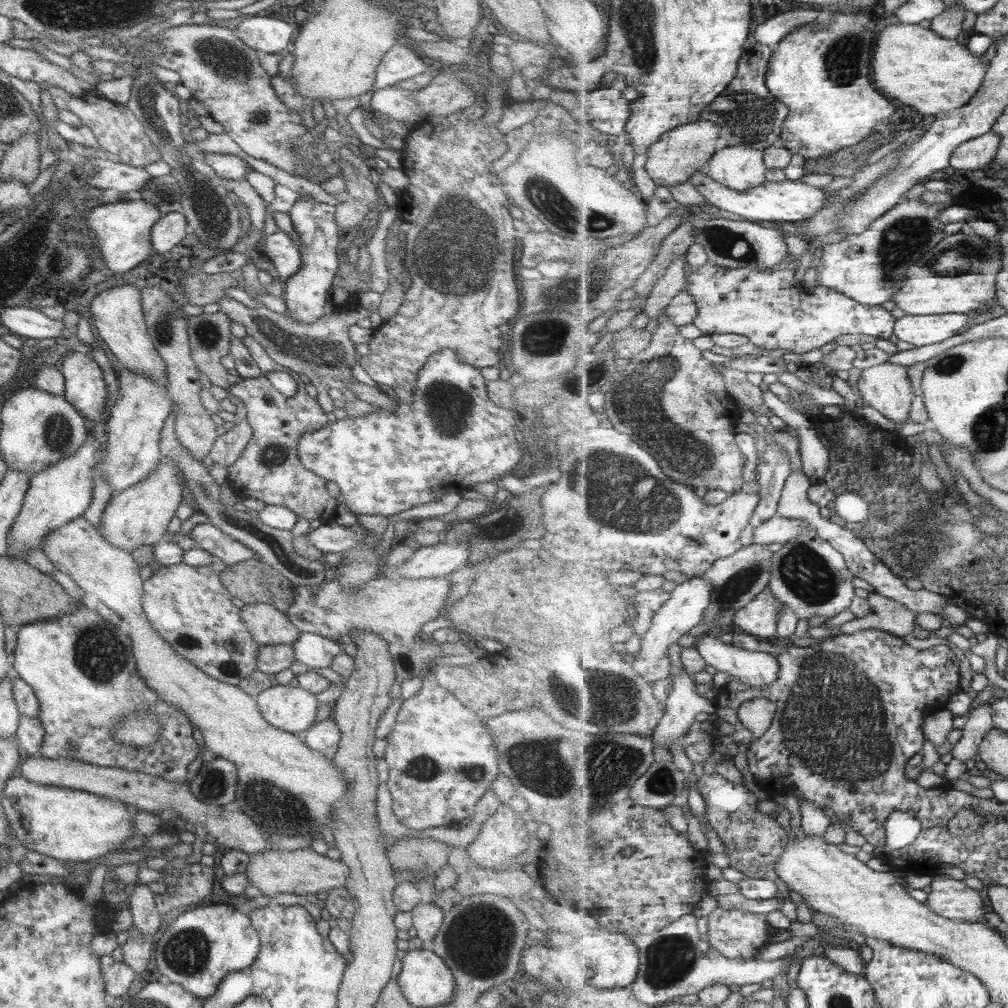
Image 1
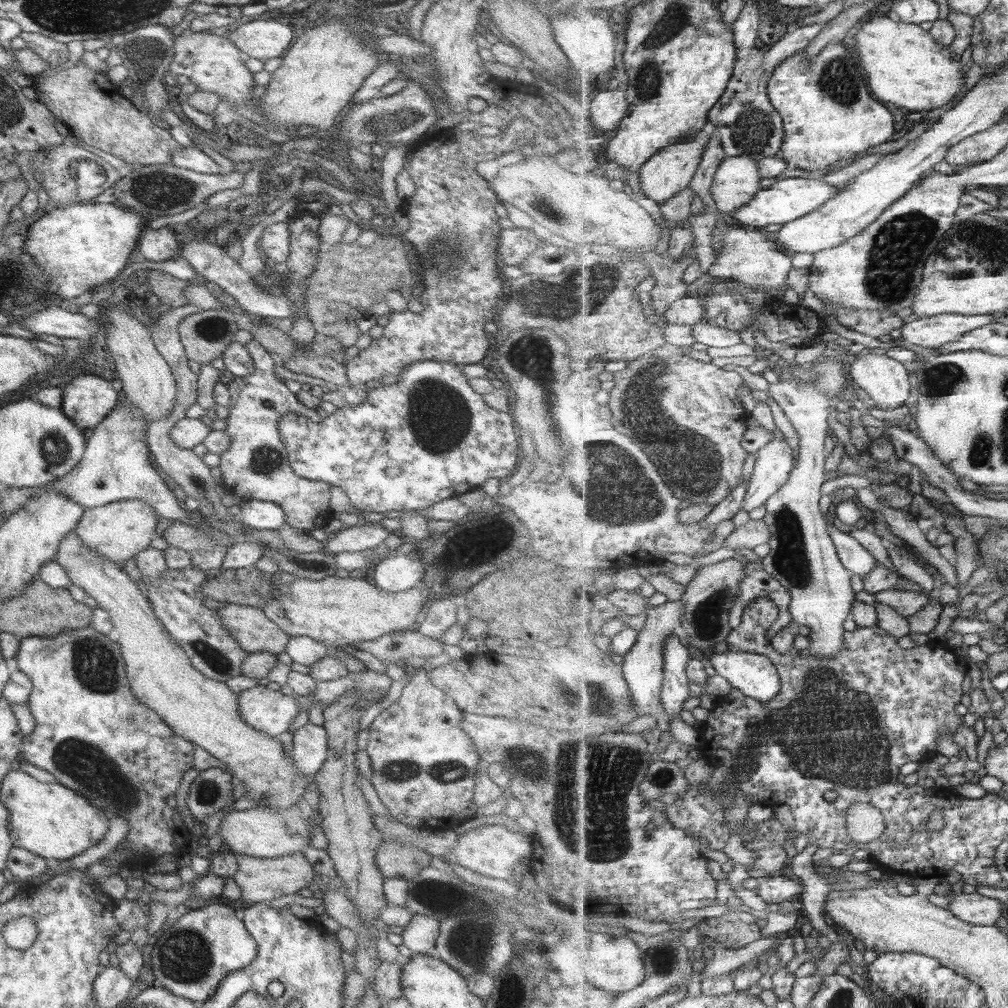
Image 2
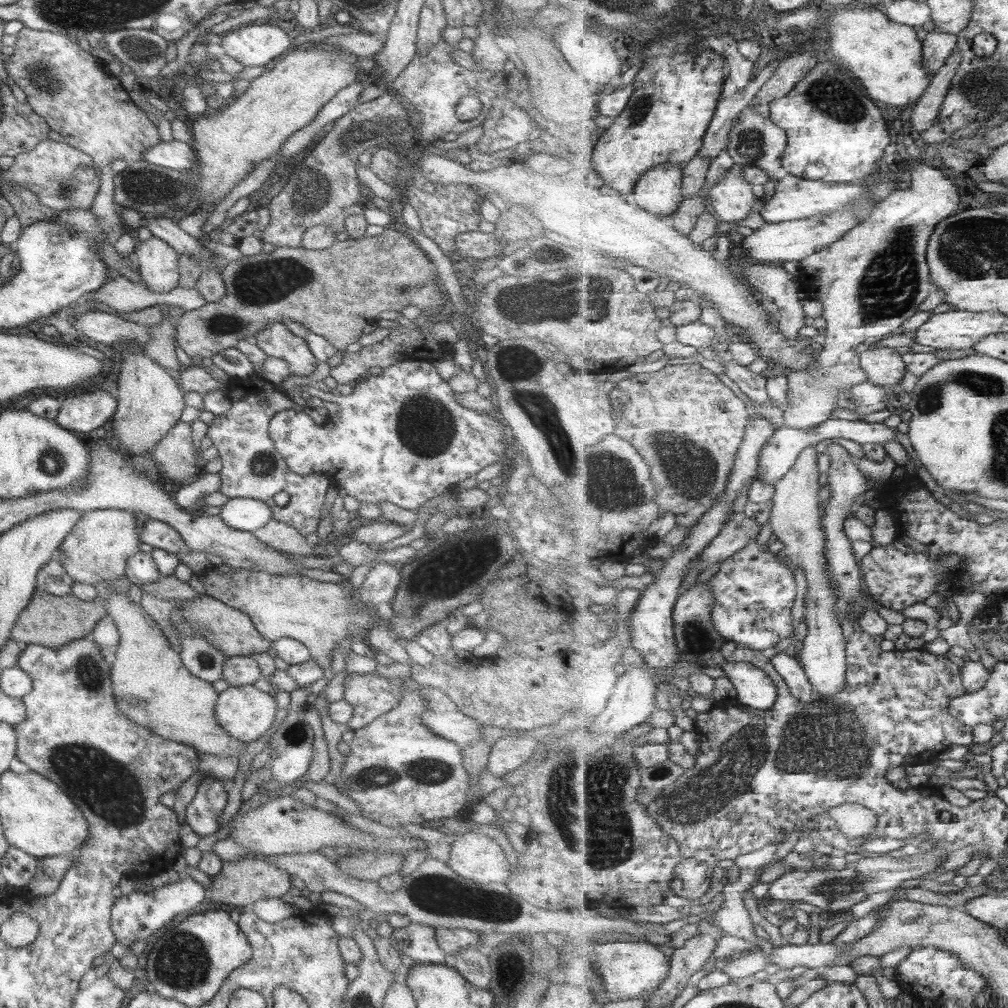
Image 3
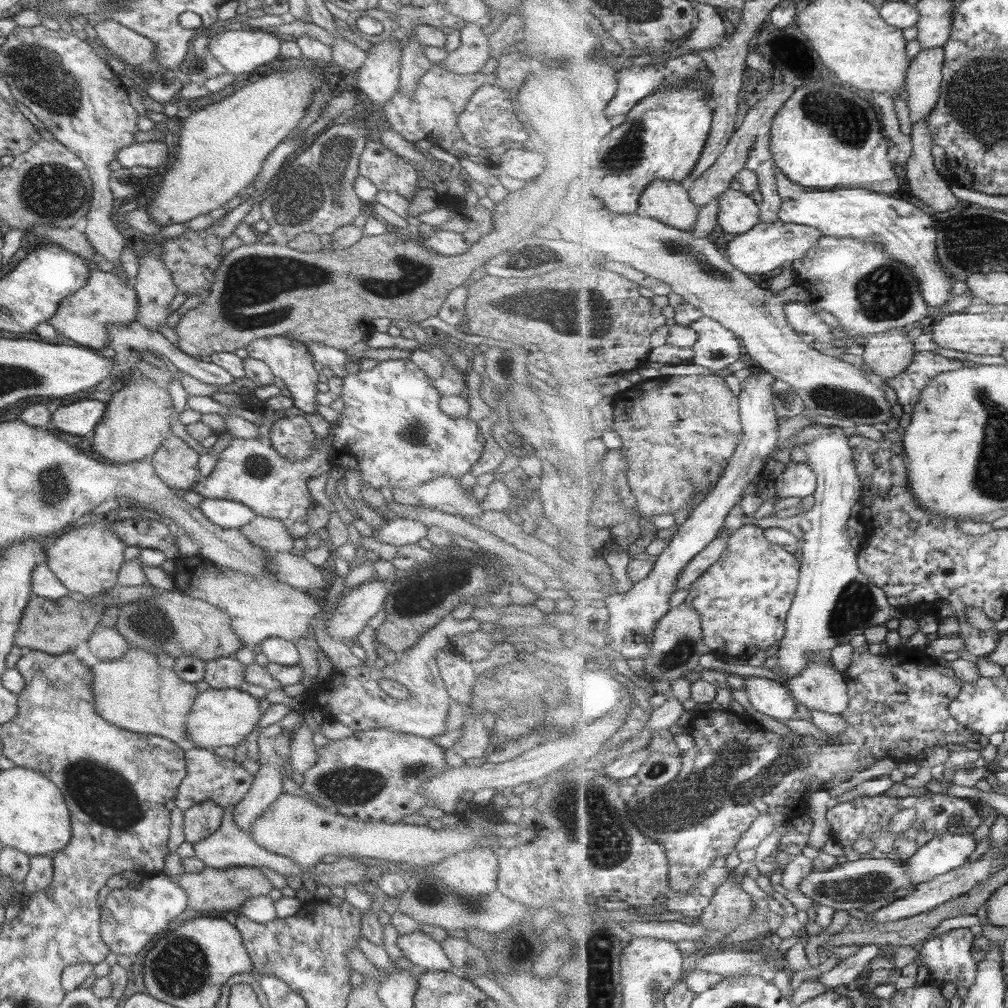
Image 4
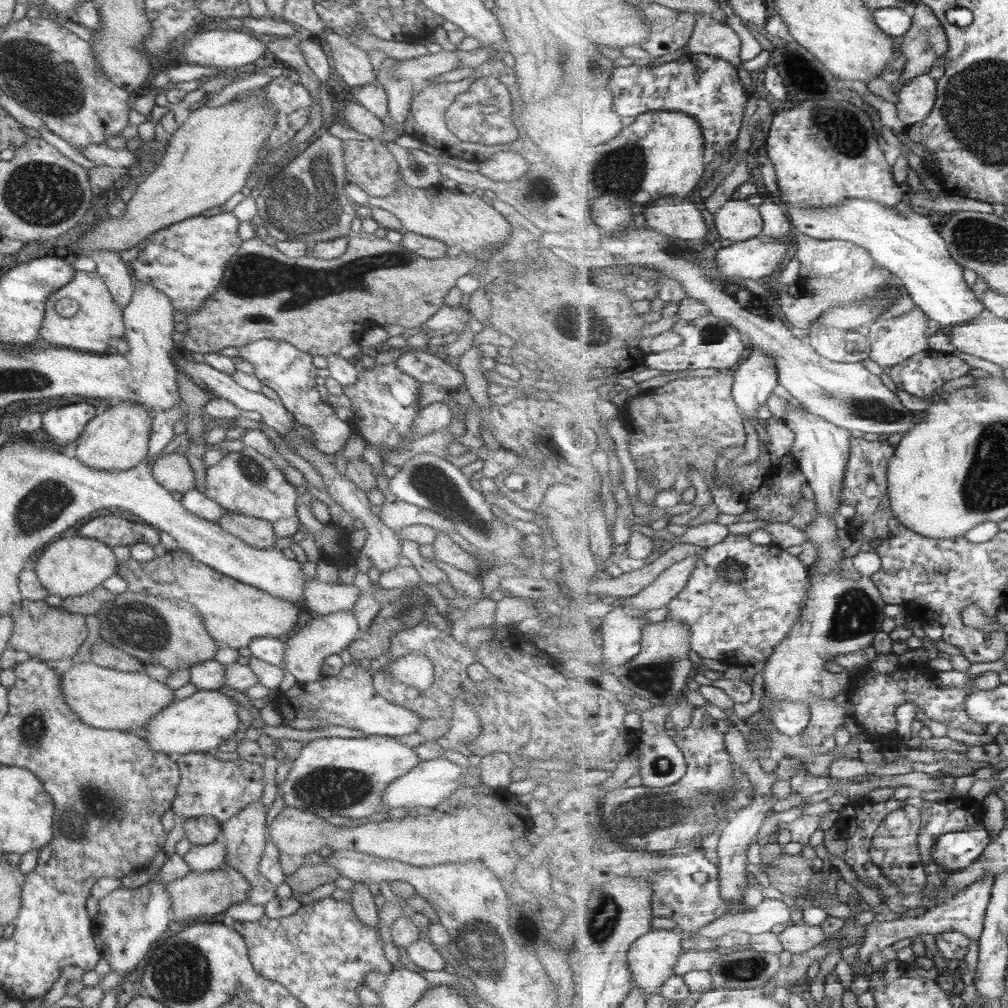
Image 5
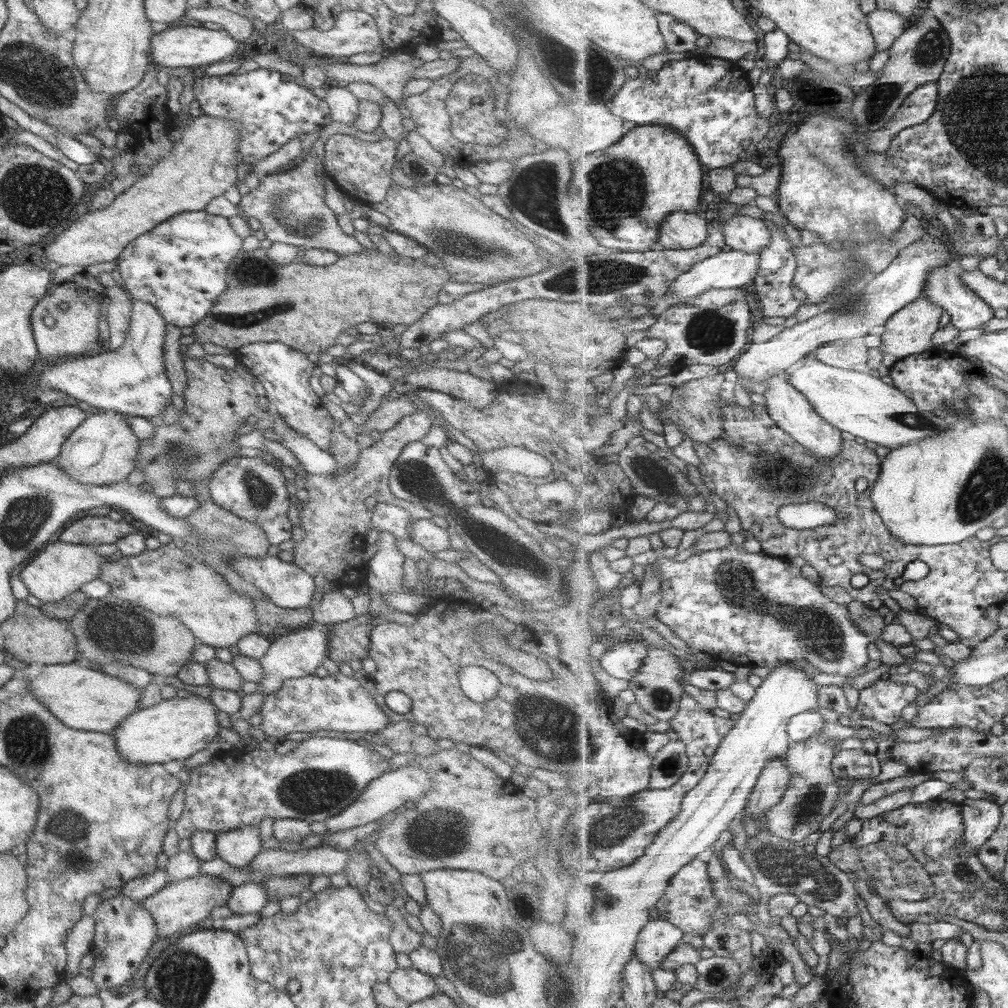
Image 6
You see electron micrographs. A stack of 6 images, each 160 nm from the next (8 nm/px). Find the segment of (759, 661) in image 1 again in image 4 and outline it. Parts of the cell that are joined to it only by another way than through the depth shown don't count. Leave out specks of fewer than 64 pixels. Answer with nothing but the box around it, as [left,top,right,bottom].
[744,677,797,723]

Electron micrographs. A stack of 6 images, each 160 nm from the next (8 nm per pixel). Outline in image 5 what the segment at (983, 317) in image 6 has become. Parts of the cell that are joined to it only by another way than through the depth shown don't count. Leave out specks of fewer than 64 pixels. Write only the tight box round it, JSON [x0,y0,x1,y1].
[785,198,985,331]

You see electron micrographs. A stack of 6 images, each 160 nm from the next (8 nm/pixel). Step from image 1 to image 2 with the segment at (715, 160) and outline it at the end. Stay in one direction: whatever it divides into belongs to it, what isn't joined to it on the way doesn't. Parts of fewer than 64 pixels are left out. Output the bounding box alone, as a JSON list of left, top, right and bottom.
[711,155,762,216]

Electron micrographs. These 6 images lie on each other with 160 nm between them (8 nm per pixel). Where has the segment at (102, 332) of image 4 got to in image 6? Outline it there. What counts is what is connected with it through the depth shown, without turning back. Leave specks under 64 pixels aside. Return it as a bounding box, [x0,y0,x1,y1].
[29,272,105,362]

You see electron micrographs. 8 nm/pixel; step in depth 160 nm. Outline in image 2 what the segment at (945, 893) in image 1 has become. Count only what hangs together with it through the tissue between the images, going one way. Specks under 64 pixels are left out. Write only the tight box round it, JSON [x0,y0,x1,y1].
[943,889,1007,926]

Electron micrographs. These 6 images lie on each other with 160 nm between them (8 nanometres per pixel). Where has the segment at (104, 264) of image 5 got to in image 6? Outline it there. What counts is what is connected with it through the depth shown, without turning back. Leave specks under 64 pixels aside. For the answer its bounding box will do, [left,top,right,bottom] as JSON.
[96,272,132,351]

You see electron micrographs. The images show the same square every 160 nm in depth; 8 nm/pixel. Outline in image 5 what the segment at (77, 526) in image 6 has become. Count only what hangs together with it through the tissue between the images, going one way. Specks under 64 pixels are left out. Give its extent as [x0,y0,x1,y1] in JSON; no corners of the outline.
[79,514,160,548]

